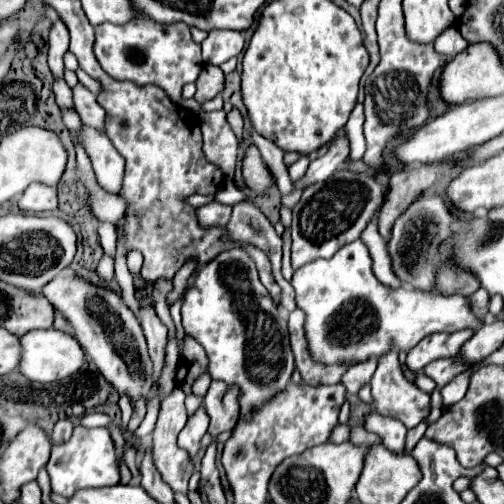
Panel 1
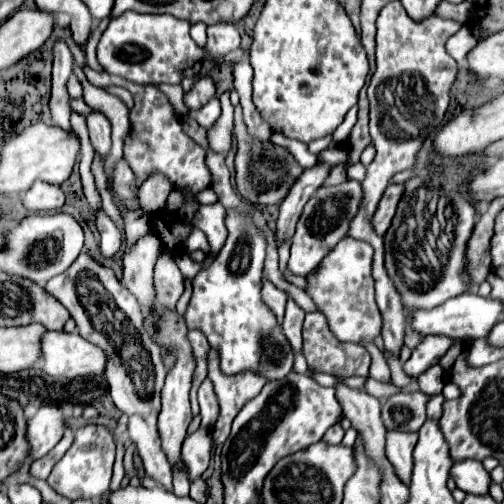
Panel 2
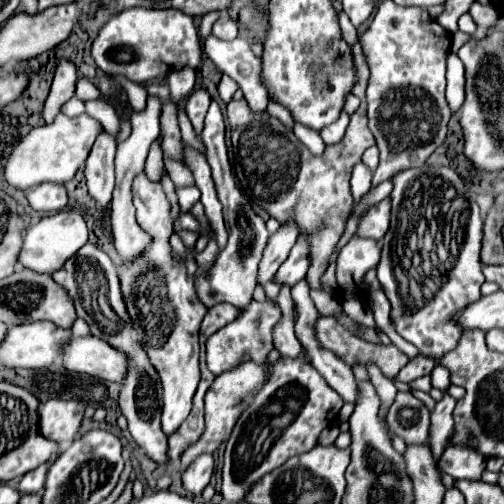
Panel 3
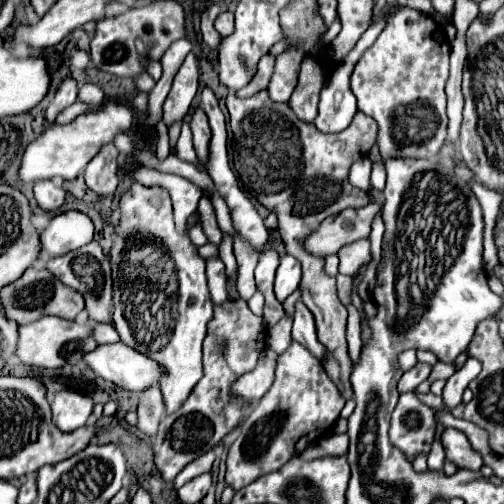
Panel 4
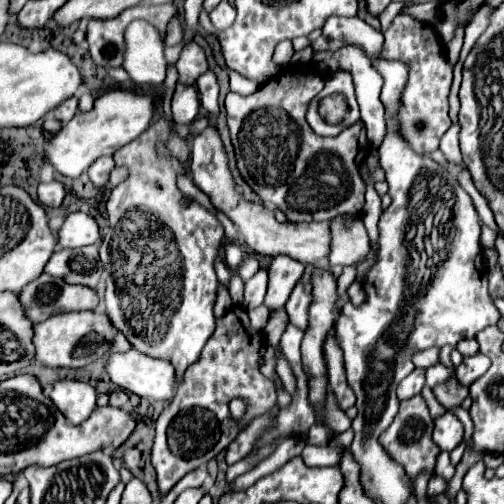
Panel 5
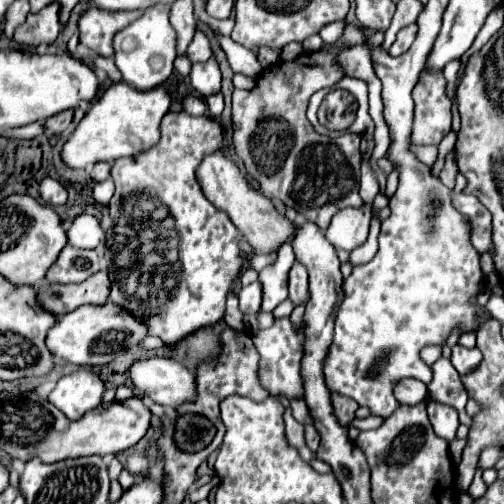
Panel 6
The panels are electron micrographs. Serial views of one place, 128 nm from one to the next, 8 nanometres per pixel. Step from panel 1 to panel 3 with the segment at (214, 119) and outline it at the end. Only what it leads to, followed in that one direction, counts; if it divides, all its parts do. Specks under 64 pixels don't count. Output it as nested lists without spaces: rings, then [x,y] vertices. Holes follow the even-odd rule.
[[[222,74],[222,80],[220,80],[220,84],[218,84],[218,92],[220,92],[220,98],[224,100],[224,102],[230,102],[230,98],[232,98],[232,94],[238,90],[238,84],[228,76],[228,74]]]

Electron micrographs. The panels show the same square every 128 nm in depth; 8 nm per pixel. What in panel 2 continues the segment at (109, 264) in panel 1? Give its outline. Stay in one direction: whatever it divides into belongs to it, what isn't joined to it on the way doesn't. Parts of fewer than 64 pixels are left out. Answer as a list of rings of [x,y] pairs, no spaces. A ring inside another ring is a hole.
[[[102,204],[96,212],[96,226],[98,226],[98,232],[100,232],[100,252],[108,258],[116,256],[120,252],[120,248],[124,246],[126,238],[124,234],[116,228],[116,224],[110,220],[110,216],[104,212]]]

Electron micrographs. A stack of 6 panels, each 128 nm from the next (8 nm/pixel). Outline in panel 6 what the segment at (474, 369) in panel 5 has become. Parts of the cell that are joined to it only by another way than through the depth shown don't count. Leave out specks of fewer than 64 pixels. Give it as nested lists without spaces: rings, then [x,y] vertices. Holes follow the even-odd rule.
[[[460,344],[452,346],[452,364],[460,374],[472,372],[472,368],[480,364],[480,360],[482,360],[482,352],[478,348],[464,348]]]

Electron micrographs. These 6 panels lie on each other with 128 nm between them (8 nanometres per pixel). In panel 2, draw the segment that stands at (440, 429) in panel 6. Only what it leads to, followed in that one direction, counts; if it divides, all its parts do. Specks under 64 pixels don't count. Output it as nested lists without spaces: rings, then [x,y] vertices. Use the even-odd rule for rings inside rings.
[[[462,460],[454,462],[450,468],[450,476],[454,478],[456,486],[464,492],[472,494],[486,494],[490,486],[490,474],[482,466],[480,460]]]

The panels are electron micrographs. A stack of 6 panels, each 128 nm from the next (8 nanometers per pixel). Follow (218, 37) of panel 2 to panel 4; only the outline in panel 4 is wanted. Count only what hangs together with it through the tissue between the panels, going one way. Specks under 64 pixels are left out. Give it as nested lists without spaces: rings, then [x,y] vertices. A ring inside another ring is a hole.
[[[230,10],[220,12],[216,22],[214,22],[214,28],[220,32],[220,36],[232,34],[234,32],[234,12],[230,12]]]

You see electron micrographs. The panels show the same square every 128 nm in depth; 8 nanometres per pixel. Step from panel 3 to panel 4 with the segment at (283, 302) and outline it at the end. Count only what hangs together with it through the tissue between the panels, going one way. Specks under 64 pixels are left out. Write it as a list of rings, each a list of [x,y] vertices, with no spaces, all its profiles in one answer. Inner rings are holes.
[[[286,316],[268,330],[268,336],[266,336],[266,346],[270,350],[274,350],[276,354],[282,354],[288,346],[288,342],[292,342],[292,336],[290,336],[290,326],[292,326],[292,320]]]

